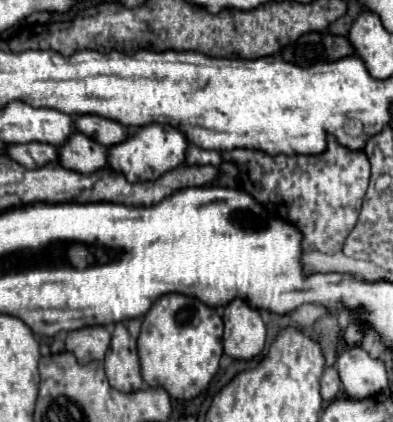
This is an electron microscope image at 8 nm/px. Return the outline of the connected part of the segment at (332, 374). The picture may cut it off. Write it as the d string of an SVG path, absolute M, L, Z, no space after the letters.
M328 366L324 368L324 374L322 374L322 398L326 402L332 402L340 392L340 378L338 378L338 372L334 366Z

